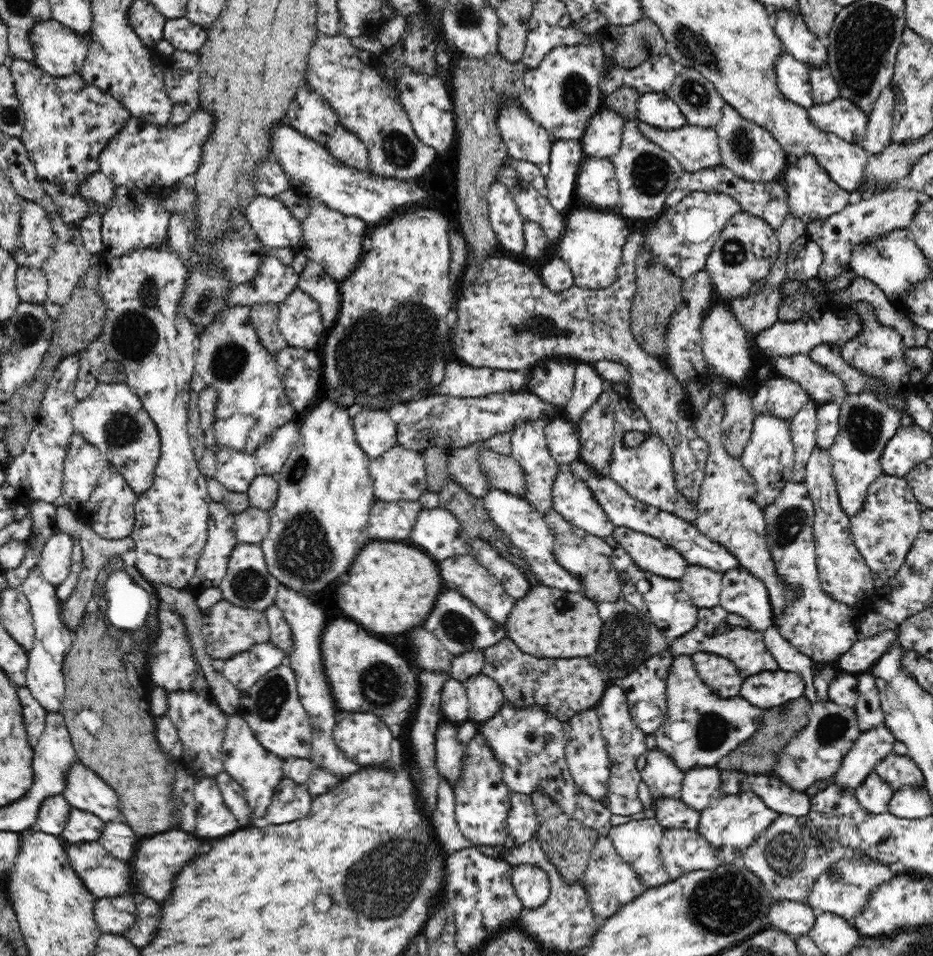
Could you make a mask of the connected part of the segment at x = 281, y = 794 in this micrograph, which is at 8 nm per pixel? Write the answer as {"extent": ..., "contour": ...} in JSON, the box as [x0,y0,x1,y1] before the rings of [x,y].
{"extent":[254,779,313,826],"contour":[[[283,779],[274,792],[270,810],[262,816],[262,820],[256,820],[254,824],[256,826],[286,824],[286,822],[294,822],[302,816],[308,816],[313,797],[305,784]]]}

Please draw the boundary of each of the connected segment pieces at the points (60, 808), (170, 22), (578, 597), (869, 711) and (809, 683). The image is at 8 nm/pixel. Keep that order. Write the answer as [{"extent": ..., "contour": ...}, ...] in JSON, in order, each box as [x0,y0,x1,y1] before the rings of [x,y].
[{"extent":[34,794,70,836],"contour":[[[63,794],[49,796],[40,805],[34,828],[46,832],[46,834],[58,836],[66,828],[70,811],[70,803]]]},{"extent":[162,17,207,53],"contour":[[[188,17],[167,19],[162,38],[178,50],[197,53],[206,42],[207,30],[207,27],[192,23]]]},{"extent":[503,585,604,658],"contour":[[[536,585],[526,592],[526,596],[515,600],[510,616],[503,624],[506,627],[506,636],[516,642],[520,650],[526,654],[546,658],[582,658],[582,656],[591,656],[597,651],[604,621],[598,615],[598,607],[594,599],[590,599],[582,593]]]},{"extent":[854,672,885,732],"contour":[[[870,672],[857,674],[859,697],[854,706],[858,727],[861,732],[885,725],[885,715],[881,709],[882,691],[878,680]]]},{"extent":[763,626,818,704],"contour":[[[770,626],[763,632],[763,641],[766,648],[772,653],[778,668],[786,672],[794,672],[806,681],[805,696],[811,704],[818,702],[818,695],[813,684],[814,670],[817,662],[812,657],[802,654],[795,646],[792,646],[781,634],[776,626]]]}]

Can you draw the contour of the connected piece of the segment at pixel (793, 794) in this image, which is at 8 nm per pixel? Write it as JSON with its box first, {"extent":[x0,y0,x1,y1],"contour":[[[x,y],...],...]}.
{"extent":[751,775,812,816],"contour":[[[771,775],[753,776],[751,789],[762,802],[778,814],[806,816],[810,812],[812,797],[798,792]]]}

